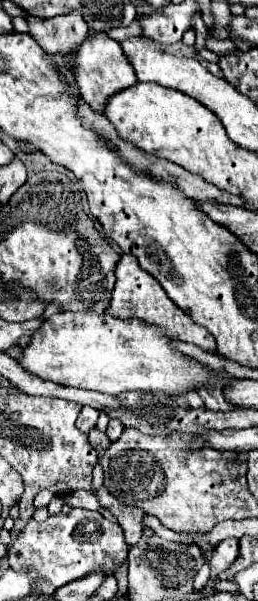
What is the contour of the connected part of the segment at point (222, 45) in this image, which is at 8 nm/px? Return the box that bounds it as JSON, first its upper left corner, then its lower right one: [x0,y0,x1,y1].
[206,37,238,55]

